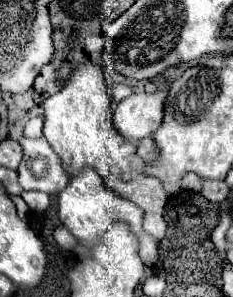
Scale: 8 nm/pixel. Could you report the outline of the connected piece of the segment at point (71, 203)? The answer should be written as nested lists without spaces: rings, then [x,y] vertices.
[[[83,167],[81,173],[77,173],[75,177],[71,177],[69,183],[67,183],[67,187],[59,193],[59,201],[57,203],[59,203],[59,219],[61,219],[61,223],[79,241],[87,241],[89,245],[93,245],[99,235],[107,233],[109,227],[111,227],[111,223],[115,223],[115,221],[129,223],[131,229],[133,229],[133,233],[137,233],[137,237],[139,237],[139,243],[141,243],[141,259],[149,267],[155,265],[155,261],[157,261],[157,245],[141,229],[141,223],[143,223],[145,213],[135,203],[129,203],[127,199],[121,199],[113,191],[109,191],[105,187],[105,181],[101,179],[101,175],[97,175],[97,171],[93,167]]]

